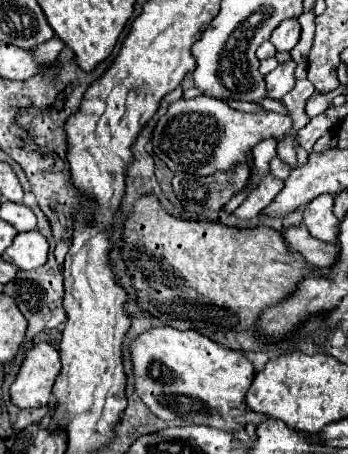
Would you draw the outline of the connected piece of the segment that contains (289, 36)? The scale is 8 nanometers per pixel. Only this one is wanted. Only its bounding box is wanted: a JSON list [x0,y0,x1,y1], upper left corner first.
[271,18,301,52]

